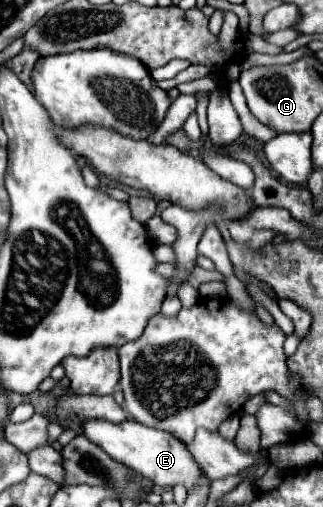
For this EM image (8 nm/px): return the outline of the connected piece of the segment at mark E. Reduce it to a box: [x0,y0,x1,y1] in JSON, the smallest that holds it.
[82,418,202,488]

